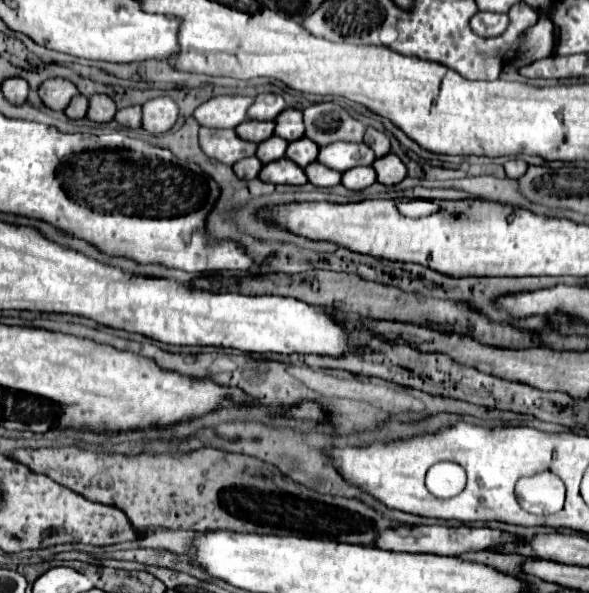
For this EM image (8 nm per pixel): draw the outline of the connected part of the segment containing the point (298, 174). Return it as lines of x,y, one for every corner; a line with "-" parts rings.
278,159
272,163
266,163
258,175
266,183
288,183
288,185
304,185
308,183
308,177
302,167
292,163
290,159

